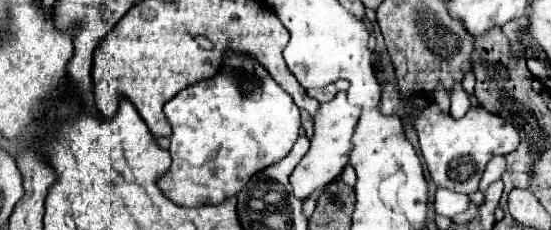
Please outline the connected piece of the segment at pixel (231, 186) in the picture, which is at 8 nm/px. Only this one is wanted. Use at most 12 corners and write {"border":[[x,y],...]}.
{"border":[[252,58],[166,106],[182,206],[284,158],[300,110]]}

